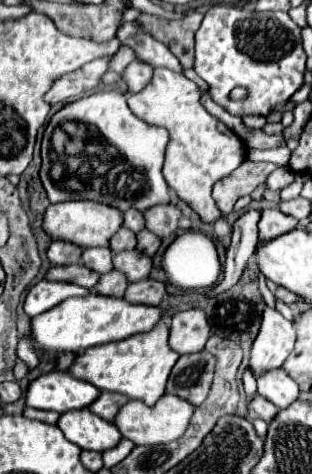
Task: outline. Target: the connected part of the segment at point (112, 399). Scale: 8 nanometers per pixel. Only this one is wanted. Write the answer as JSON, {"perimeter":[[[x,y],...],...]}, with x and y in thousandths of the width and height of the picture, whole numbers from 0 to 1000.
{"perimeter":[[[324,827],[317,840],[298,848],[298,857],[285,861],[298,873],[317,873],[317,882],[330,886],[362,886],[375,865],[407,852],[407,840],[394,831],[362,831],[362,827]]]}

